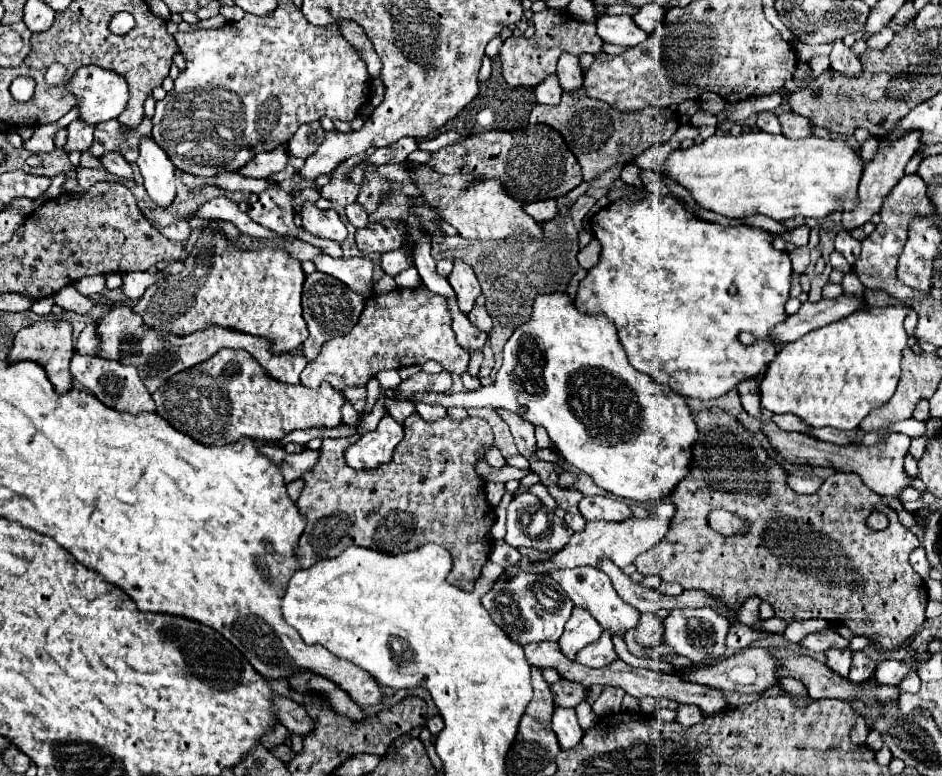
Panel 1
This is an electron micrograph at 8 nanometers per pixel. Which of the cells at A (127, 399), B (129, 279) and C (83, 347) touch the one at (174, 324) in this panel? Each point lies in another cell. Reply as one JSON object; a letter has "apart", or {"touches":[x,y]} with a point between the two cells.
{"A":"apart","B":{"touches":[151,286]},"C":"apart"}

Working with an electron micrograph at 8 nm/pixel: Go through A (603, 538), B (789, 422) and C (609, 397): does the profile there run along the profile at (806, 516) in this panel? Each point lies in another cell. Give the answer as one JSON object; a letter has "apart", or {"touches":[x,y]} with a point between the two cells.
{"A":{"touches":[666,531]},"B":"apart","C":{"touches":[678,483]}}

